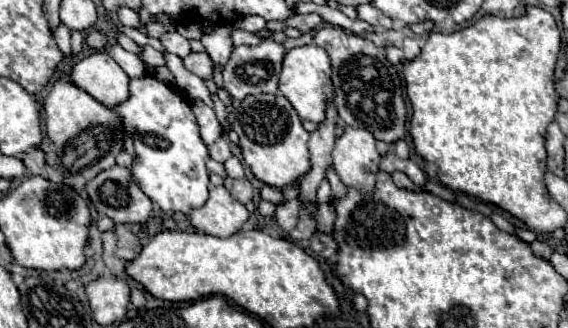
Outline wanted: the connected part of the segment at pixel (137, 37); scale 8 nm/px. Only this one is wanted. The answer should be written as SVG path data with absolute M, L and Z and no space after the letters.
M119 26L119 32L123 32L125 36L129 36L131 40L135 40L137 44L151 44L151 46L155 46L155 49L159 50L160 52L166 52L165 48L159 40L155 40L155 38L149 38L149 36L145 36L145 34L141 34L141 32L137 32L135 28L129 28L129 26Z

